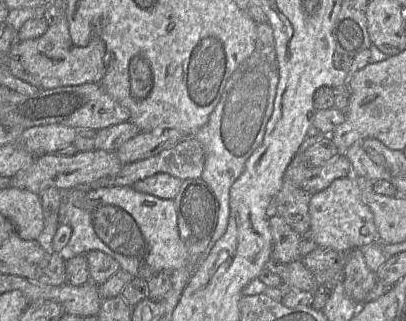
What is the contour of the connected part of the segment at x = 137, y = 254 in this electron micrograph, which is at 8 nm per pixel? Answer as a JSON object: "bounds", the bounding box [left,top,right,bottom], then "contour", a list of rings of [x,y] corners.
{"bounds":[59,186,188,279],"contour":[[[132,186],[108,187],[95,190],[73,188],[64,192],[67,224],[72,228],[68,244],[59,253],[64,260],[86,254],[92,250],[102,251],[114,258],[120,268],[133,277],[149,279],[162,270],[181,268],[187,262],[188,253],[179,236],[177,212],[173,199],[161,199],[138,192]]]}

